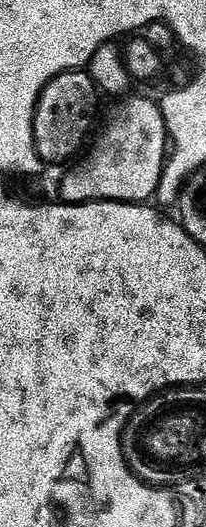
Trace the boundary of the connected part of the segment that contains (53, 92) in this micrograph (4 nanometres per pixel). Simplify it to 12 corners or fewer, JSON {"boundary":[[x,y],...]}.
{"boundary":[[90,72],[48,81],[35,109],[40,162],[70,162],[91,129]]}

